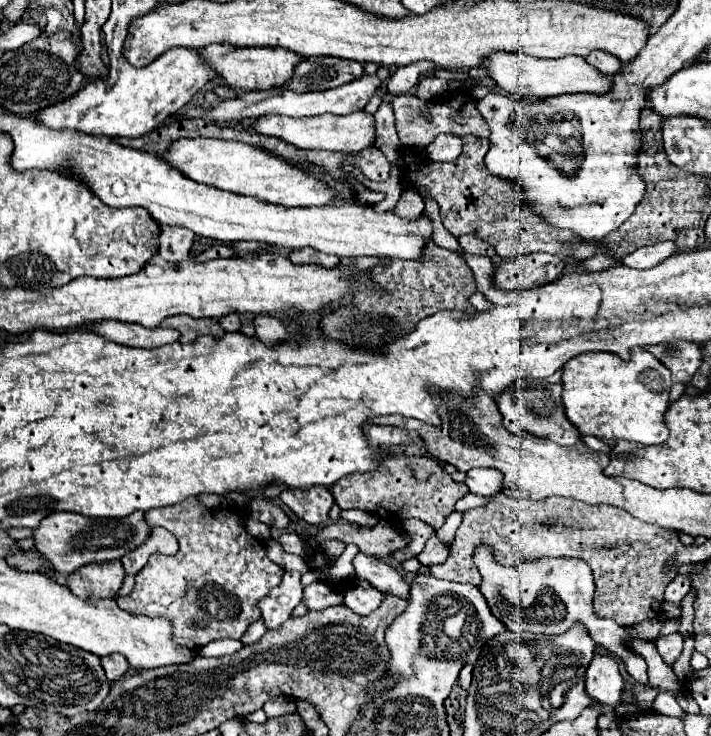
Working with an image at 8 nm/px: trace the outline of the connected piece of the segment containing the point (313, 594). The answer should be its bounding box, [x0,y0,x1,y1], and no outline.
[302,582,344,610]

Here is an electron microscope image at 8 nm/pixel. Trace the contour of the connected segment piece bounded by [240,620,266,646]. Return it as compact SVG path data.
M258 620L258 622L254 622L254 626L250 626L250 630L244 634L244 638L240 640L244 646L246 644L254 644L254 642L258 642L262 636L264 636L264 632L266 632L266 626L264 626L264 622L262 620Z

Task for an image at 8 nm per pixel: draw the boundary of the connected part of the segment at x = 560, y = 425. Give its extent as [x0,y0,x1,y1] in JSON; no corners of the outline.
[496,380,582,446]

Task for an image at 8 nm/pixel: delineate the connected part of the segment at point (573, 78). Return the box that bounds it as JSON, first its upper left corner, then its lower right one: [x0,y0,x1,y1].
[482,52,614,98]

